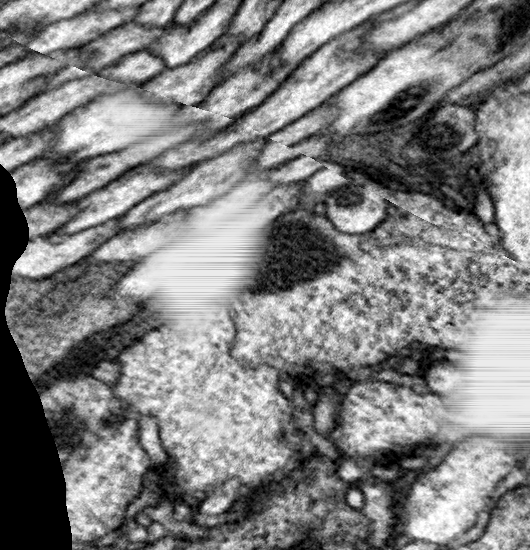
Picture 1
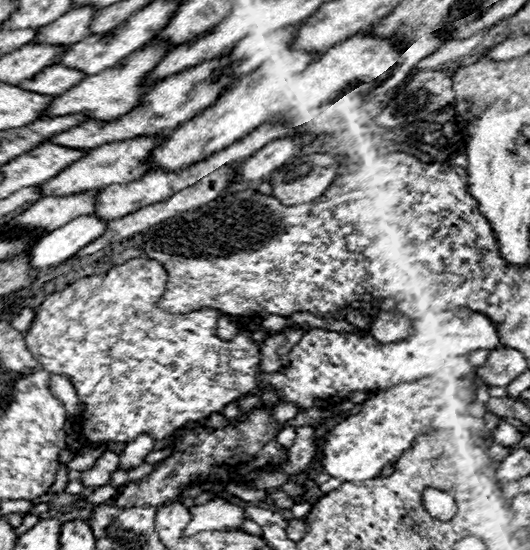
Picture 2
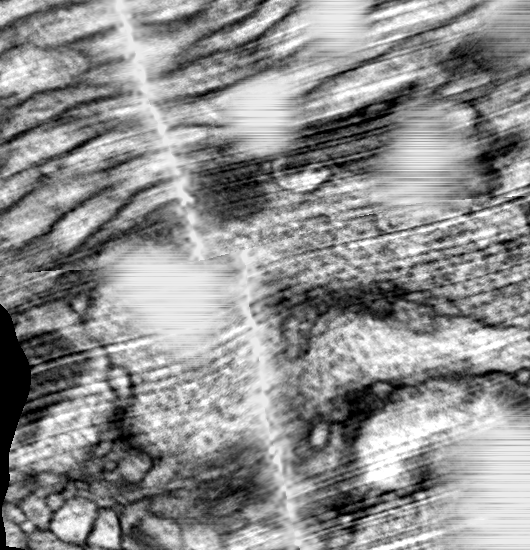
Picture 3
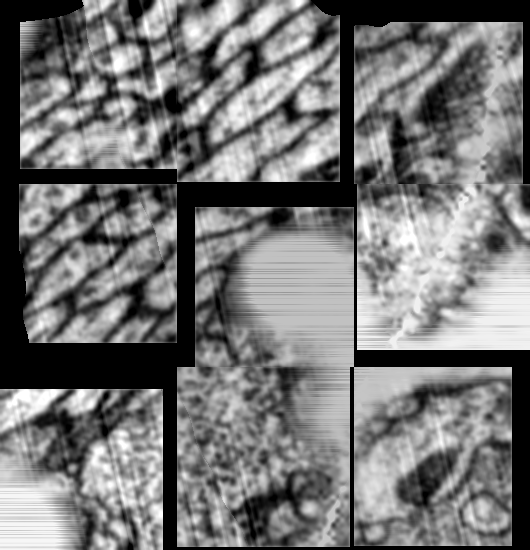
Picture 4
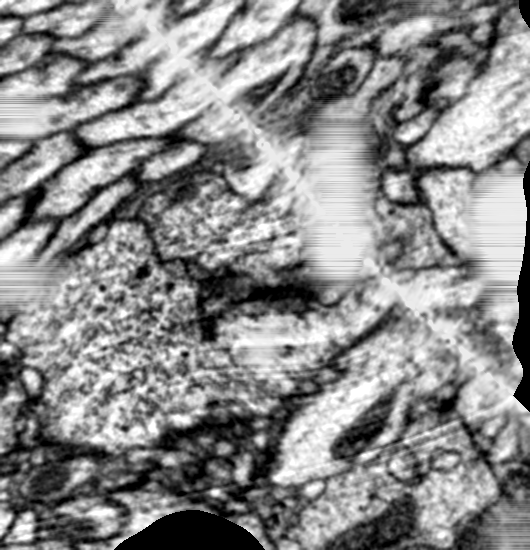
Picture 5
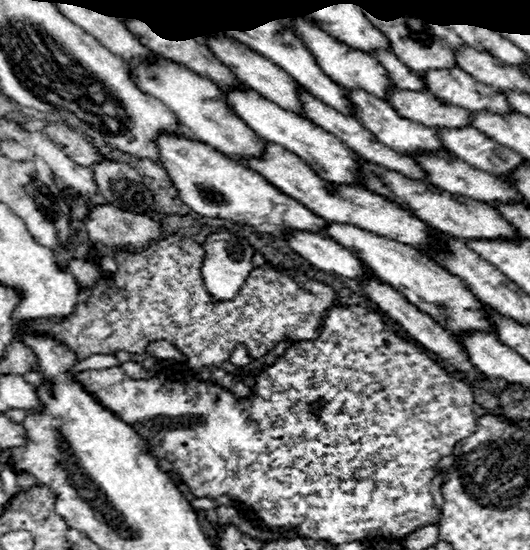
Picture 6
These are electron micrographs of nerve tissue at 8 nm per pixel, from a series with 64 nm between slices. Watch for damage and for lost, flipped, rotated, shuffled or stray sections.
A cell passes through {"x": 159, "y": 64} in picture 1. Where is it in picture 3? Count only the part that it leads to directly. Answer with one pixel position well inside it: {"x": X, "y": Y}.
{"x": 115, "y": 46}

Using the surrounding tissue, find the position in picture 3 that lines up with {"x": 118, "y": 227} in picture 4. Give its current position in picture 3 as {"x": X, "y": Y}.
{"x": 79, "y": 121}

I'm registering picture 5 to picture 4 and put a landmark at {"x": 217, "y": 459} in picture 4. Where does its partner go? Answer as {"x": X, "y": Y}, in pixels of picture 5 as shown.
{"x": 131, "y": 378}

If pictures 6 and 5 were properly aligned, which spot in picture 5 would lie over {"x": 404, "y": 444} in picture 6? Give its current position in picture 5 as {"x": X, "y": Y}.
{"x": 69, "y": 353}

